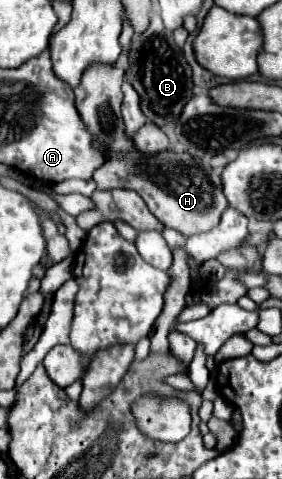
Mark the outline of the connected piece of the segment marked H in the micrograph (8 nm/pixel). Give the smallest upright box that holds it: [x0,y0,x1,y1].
[74,66,228,236]

